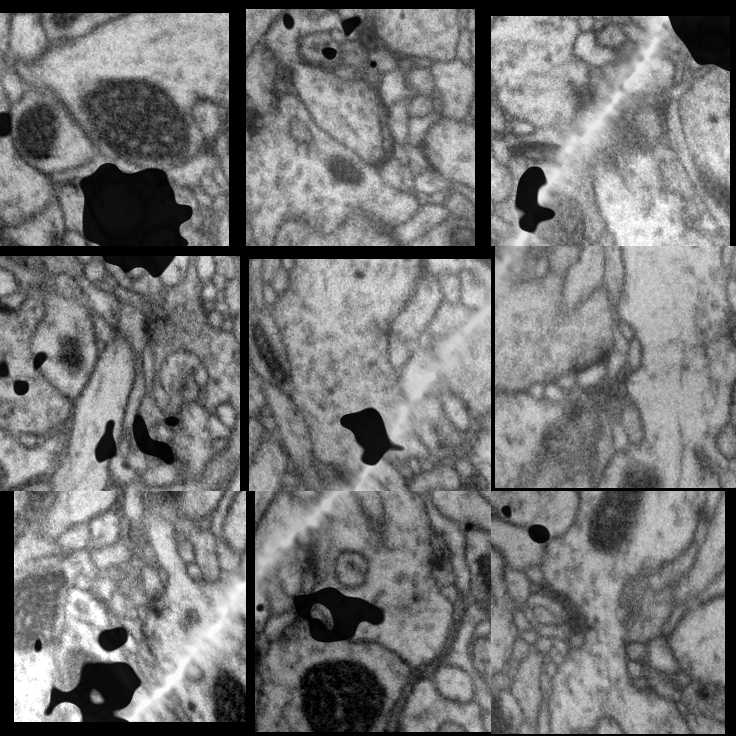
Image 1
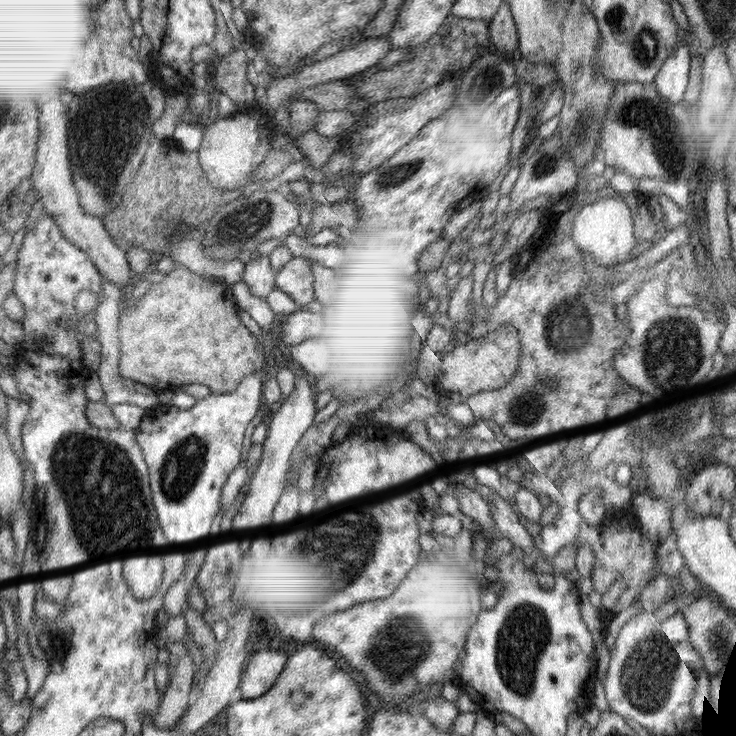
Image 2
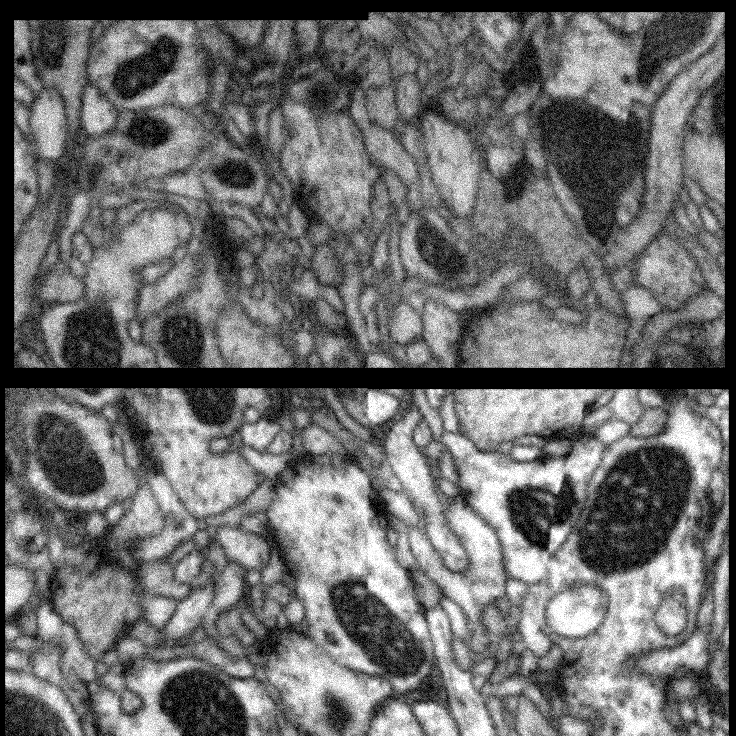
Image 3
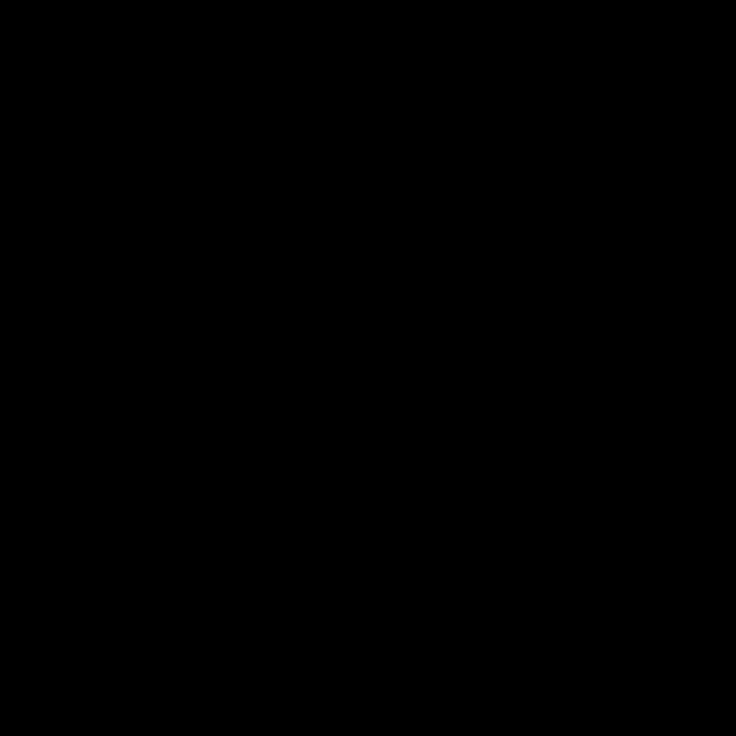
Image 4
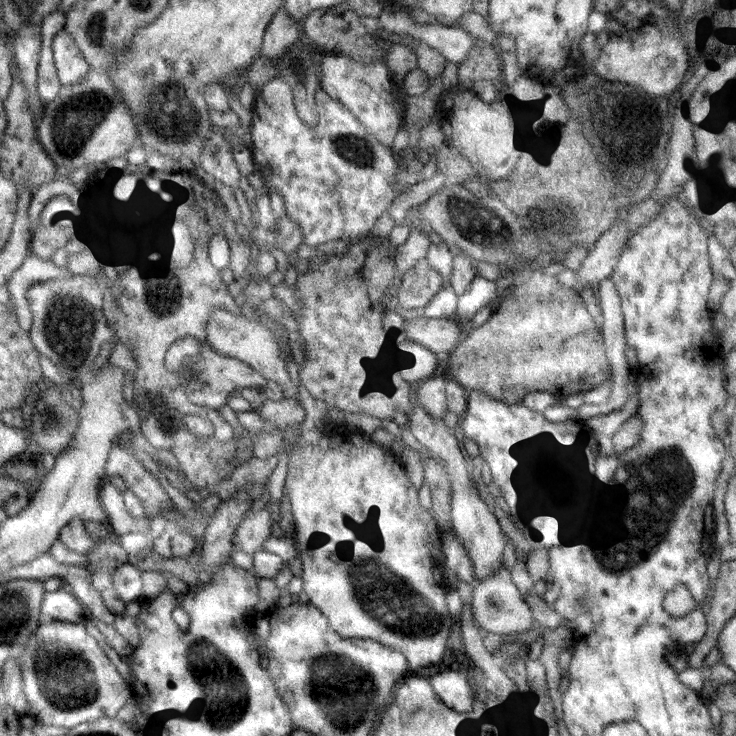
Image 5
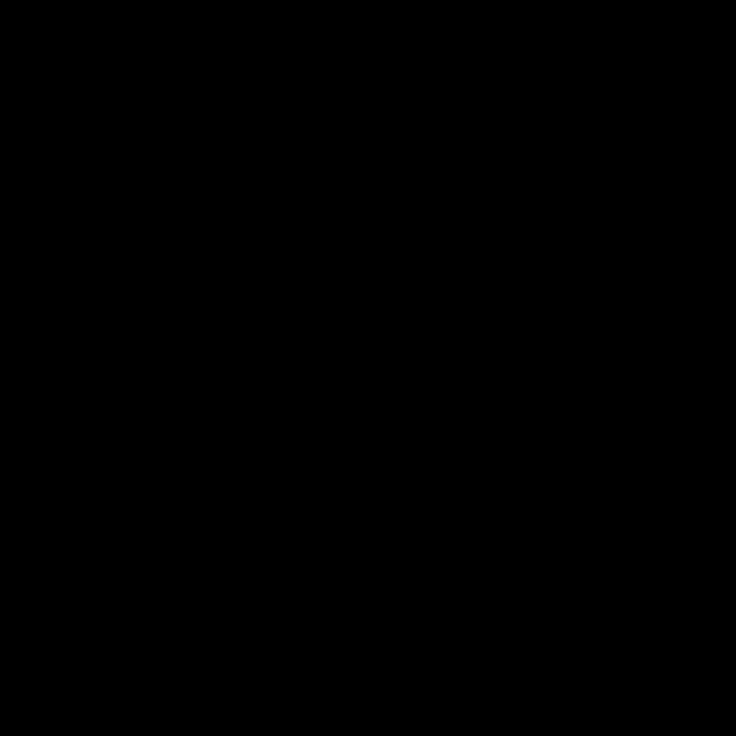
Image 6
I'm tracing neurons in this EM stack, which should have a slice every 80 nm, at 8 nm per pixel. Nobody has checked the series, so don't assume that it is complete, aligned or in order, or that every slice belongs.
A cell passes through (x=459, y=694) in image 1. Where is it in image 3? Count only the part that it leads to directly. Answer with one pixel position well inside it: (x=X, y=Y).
(x=439, y=723)

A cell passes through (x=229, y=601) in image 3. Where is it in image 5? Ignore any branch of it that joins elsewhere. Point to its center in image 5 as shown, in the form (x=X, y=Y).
(x=256, y=528)

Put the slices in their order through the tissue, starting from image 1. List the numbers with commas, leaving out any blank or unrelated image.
1, 5, 2, 3

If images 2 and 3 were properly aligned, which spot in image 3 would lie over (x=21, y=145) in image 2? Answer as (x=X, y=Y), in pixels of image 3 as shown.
(x=698, y=156)

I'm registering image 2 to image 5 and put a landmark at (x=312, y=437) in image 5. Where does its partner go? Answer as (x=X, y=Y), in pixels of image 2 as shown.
(x=402, y=441)

